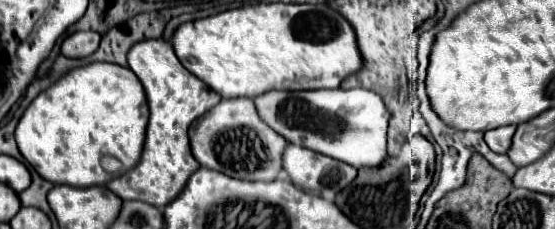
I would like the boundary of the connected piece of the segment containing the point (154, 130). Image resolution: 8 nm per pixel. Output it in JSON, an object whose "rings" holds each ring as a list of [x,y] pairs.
{"rings":[[[149,39],[137,43],[127,53],[127,61],[129,61],[129,69],[143,83],[149,103],[149,125],[147,125],[145,147],[139,163],[133,169],[125,171],[123,175],[111,179],[107,187],[123,201],[137,199],[151,203],[155,207],[165,207],[181,193],[189,175],[199,169],[199,163],[195,161],[189,149],[189,137],[187,137],[189,125],[205,111],[209,111],[213,105],[217,105],[221,97],[179,63],[171,43],[165,39]]]}

